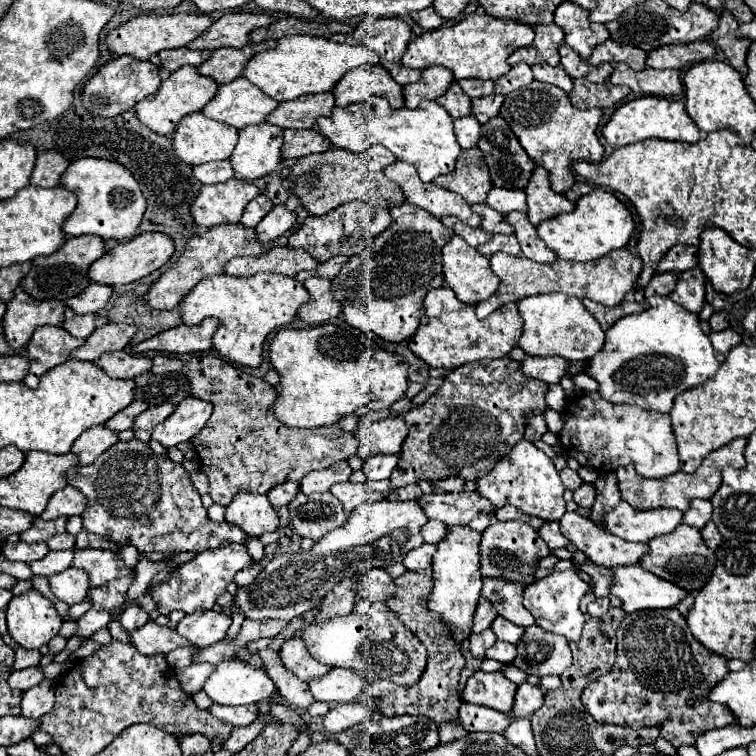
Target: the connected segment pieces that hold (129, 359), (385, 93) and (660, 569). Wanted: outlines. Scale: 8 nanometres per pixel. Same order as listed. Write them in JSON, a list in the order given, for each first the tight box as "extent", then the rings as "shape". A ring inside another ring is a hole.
[{"extent":[96,351,152,379],"shape":[[[112,351],[104,353],[104,357],[100,357],[96,365],[100,365],[110,377],[134,379],[136,375],[148,373],[152,369],[152,359],[144,355],[132,355],[126,351]]]},{"extent":[332,65,404,109],"shape":[[[366,65],[348,71],[346,77],[338,81],[332,93],[336,97],[338,107],[360,103],[366,97],[374,97],[374,95],[386,97],[390,107],[394,109],[404,107],[402,85],[396,83],[392,75],[380,65]]]},{"extent":[640,525,716,591],"shape":[[[680,525],[680,529],[676,529],[676,533],[664,535],[664,537],[656,537],[648,543],[650,553],[648,557],[644,557],[644,561],[640,563],[646,571],[672,581],[688,591],[700,591],[712,577],[714,569],[716,569],[716,553],[704,543],[702,533],[690,525]]]}]

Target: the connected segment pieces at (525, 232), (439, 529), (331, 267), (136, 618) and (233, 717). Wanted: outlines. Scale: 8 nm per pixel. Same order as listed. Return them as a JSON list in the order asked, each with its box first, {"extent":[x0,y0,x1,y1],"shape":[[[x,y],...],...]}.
[{"extent":[506,211,558,263],"shape":[[[512,211],[506,215],[506,219],[514,225],[516,229],[516,237],[520,241],[520,247],[522,247],[522,255],[532,259],[532,261],[538,261],[538,263],[554,263],[558,257],[552,249],[546,247],[546,243],[538,237],[538,231],[536,227],[528,221],[528,215],[526,213],[520,213],[520,211]]]},{"extent":[424,521,448,543],"shape":[[[428,521],[428,525],[424,525],[424,541],[426,543],[438,543],[448,535],[448,525],[444,525],[442,521]]]},{"extent":[296,255,348,281],"shape":[[[338,255],[338,257],[332,257],[332,259],[324,261],[324,263],[320,263],[320,265],[318,265],[316,269],[312,269],[312,271],[302,271],[300,275],[296,275],[296,279],[298,279],[298,281],[304,281],[304,279],[308,279],[308,277],[326,277],[326,279],[332,279],[346,263],[348,263],[348,257],[346,257],[346,255]]]},{"extent":[120,603,148,631],"shape":[[[136,603],[126,607],[126,611],[120,617],[120,625],[124,627],[124,631],[134,631],[134,629],[142,627],[144,623],[148,623],[148,613]]]},{"extent":[208,703,258,727],"shape":[[[214,703],[208,709],[216,719],[220,721],[228,721],[234,727],[246,727],[252,721],[256,721],[258,717],[258,707],[256,705],[240,705],[240,707],[226,707],[226,705],[218,705]]]}]

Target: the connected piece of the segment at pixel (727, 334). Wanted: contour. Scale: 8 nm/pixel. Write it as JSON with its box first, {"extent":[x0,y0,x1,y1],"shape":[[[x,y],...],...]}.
{"extent":[710,329,742,361],"shape":[[[724,329],[724,331],[720,331],[720,333],[710,333],[710,341],[712,341],[712,345],[714,345],[716,357],[722,361],[724,355],[726,355],[734,345],[742,343],[742,337],[740,337],[736,331],[732,331],[732,329]]]}

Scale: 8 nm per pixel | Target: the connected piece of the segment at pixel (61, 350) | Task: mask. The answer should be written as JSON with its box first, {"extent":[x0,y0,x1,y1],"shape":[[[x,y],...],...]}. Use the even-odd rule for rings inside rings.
{"extent":[24,325,84,389],"shape":[[[44,325],[36,329],[28,343],[28,361],[30,371],[24,379],[24,385],[36,389],[40,377],[56,365],[62,365],[70,359],[70,353],[78,349],[84,341],[72,337],[68,331],[56,325]]]}

